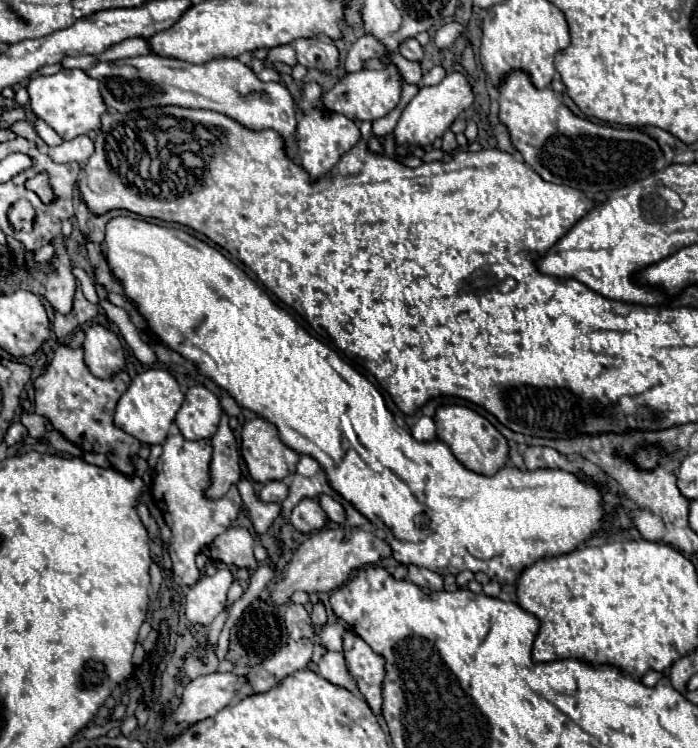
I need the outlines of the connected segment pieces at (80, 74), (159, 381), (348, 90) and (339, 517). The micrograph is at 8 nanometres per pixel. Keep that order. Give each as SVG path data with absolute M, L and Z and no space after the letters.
M61 69L55 75L33 77L27 85L27 93L35 117L43 119L67 141L77 135L101 129L101 115L107 111L107 107L99 93L99 81L81 69Z
M147 369L131 381L129 389L119 399L115 411L115 425L125 433L137 437L141 443L159 445L165 441L181 403L183 403L183 393L175 377L167 369Z
M387 65L383 71L357 71L347 73L341 77L333 89L329 89L323 95L323 103L327 109L333 109L337 113L343 113L351 121L375 121L379 117L385 117L391 109L397 107L401 97L401 81L399 71L395 65Z
M321 495L319 497L319 503L325 509L329 521L333 521L333 523L343 523L345 521L345 511L343 511L341 503L337 503L335 499L331 499L329 495Z

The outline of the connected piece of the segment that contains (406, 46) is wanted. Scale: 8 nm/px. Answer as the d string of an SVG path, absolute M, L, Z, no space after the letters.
M415 37L411 39L405 39L401 45L399 45L399 53L409 59L409 61L421 61L423 59L423 47L419 45L419 41Z

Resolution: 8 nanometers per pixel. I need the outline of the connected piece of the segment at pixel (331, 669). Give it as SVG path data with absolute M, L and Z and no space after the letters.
M331 651L325 653L321 657L321 661L317 663L317 667L319 667L321 677L325 677L329 683L333 683L337 687L343 687L343 689L347 689L351 693L359 693L357 691L357 683L349 673L349 667L345 663L345 655L343 653L331 653Z

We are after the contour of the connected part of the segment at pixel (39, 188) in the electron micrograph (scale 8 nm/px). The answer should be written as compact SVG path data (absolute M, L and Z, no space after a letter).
M39 173L37 177L29 179L25 185L27 185L27 189L35 191L41 197L41 201L45 201L45 203L53 201L53 191L49 189L49 179L47 179L45 173Z

